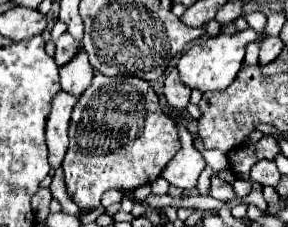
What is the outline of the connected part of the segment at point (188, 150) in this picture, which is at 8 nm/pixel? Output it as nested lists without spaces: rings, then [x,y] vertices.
[[[174,121],[174,125],[178,129],[178,137],[182,141],[182,149],[166,165],[162,177],[174,187],[180,187],[184,191],[192,191],[192,189],[196,189],[196,181],[198,181],[202,169],[206,167],[206,161],[204,161],[202,153],[198,149],[194,149],[192,133],[186,127],[182,127],[178,121]]]

